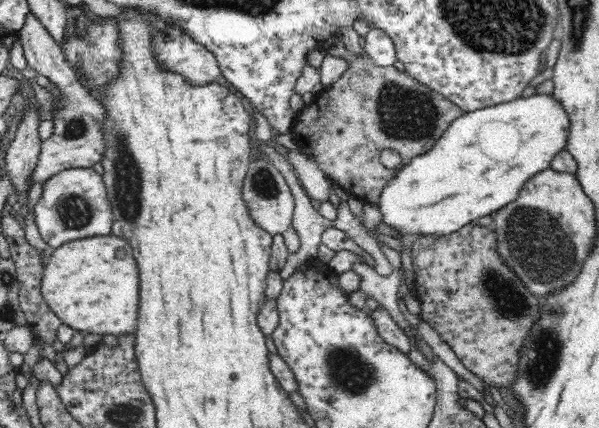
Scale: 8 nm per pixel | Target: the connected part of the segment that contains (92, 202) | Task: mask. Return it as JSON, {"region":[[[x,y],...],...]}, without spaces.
{"region":[[[93,166],[63,170],[47,180],[43,184],[43,191],[34,206],[33,214],[43,241],[53,249],[91,236],[109,236],[114,221],[104,180]]]}

